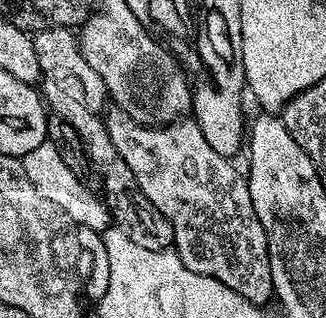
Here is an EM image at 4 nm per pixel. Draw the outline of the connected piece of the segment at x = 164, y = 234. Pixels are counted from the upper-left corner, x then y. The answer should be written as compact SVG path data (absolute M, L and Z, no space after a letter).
M52 81L42 82L41 96L54 116L56 113L65 124L75 128L80 143L87 148L87 157L91 160L92 167L99 172L99 181L103 184L102 196L111 214L114 228L121 230L133 243L137 243L137 247L145 247L145 251L162 253L170 250L175 244L173 227L169 219L161 215L161 211L157 211L153 203L149 203L145 191L141 191L133 171L129 171L129 163L125 163L125 159L113 145L113 139L107 130L108 122L102 121L104 118L100 114L89 111L89 107L84 107L78 99L72 99L65 91L61 91L61 87L57 87L57 83Z

